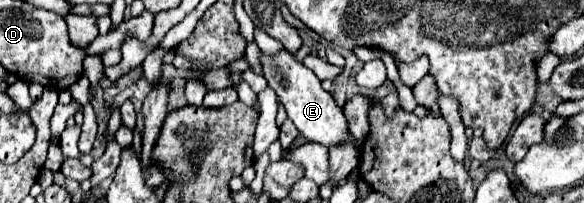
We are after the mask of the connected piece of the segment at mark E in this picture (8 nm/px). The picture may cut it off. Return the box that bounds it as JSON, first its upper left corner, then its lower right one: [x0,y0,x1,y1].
[259,50,351,146]

